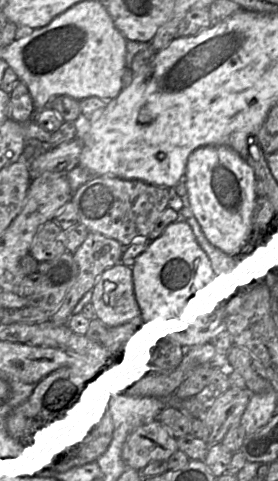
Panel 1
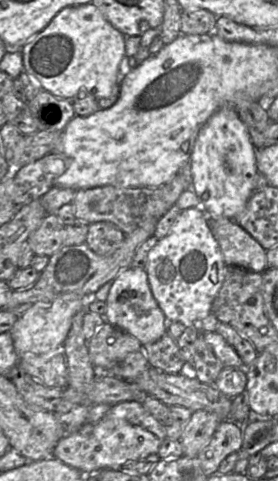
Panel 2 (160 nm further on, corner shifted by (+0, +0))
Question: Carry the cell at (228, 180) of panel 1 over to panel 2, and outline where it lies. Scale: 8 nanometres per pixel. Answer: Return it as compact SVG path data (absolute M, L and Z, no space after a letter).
M231 106L217 110L200 128L190 156L192 184L211 216L234 219L256 190L256 149L246 125Z

